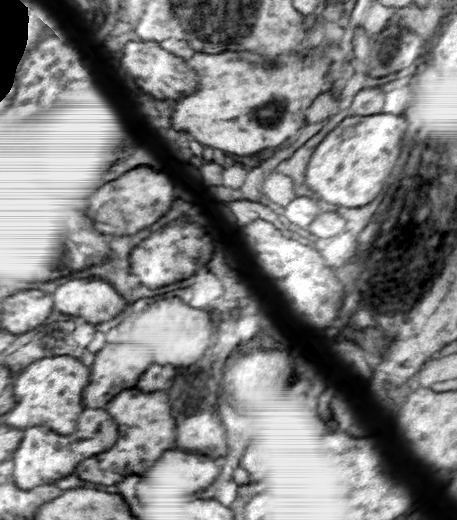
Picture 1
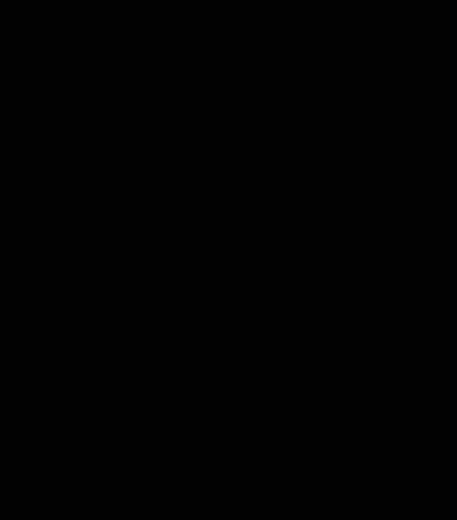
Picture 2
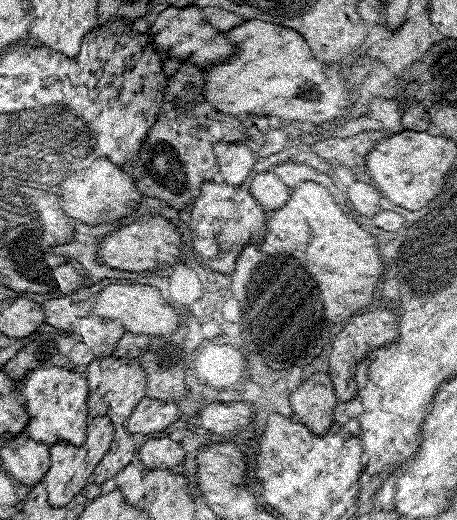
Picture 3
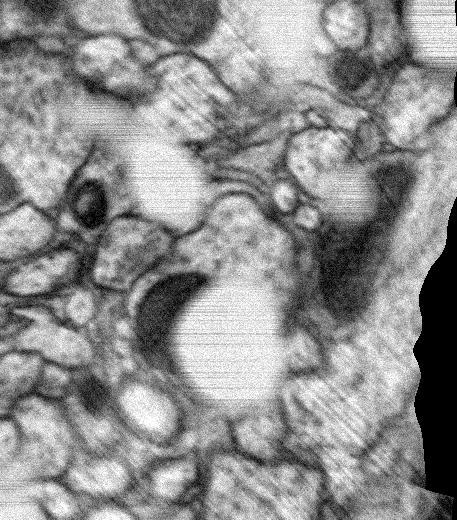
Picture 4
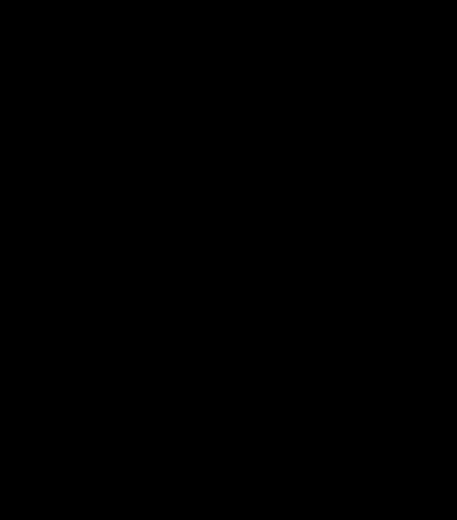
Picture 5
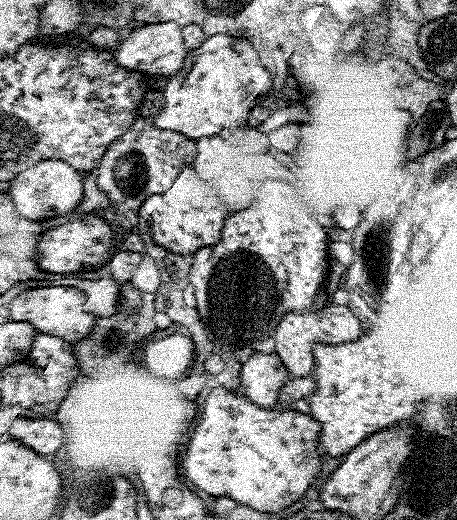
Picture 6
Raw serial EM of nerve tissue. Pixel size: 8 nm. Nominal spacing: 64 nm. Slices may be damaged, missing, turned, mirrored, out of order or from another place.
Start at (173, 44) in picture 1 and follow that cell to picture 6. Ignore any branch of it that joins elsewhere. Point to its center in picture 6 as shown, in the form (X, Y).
(193, 38)

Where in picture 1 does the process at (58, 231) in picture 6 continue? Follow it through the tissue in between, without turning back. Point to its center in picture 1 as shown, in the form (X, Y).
(176, 253)

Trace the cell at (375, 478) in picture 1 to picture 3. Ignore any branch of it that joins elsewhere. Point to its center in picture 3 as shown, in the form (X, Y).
(312, 482)

